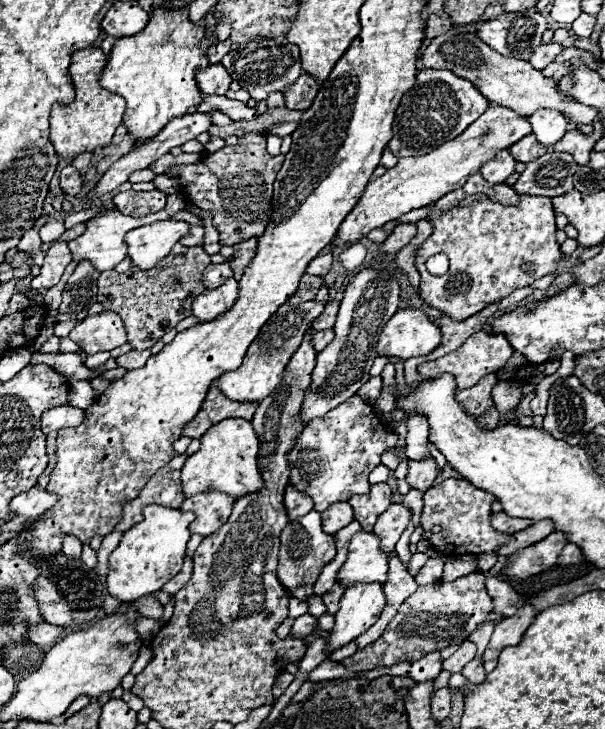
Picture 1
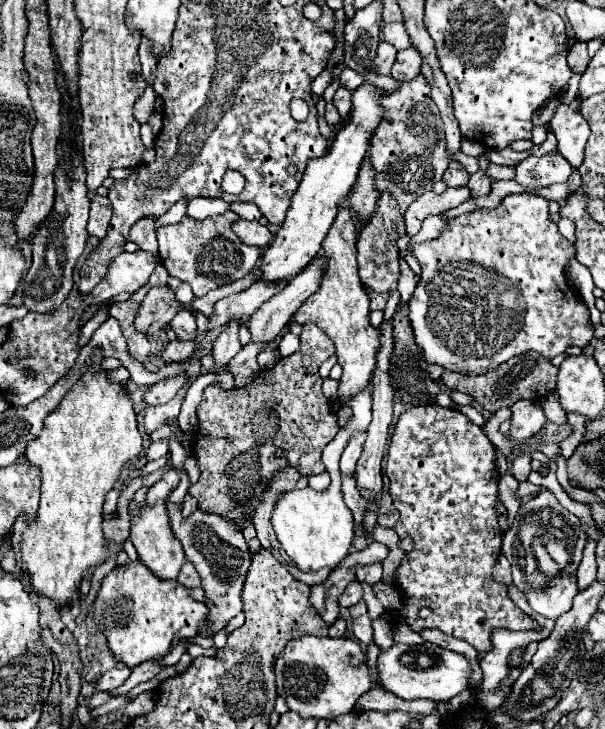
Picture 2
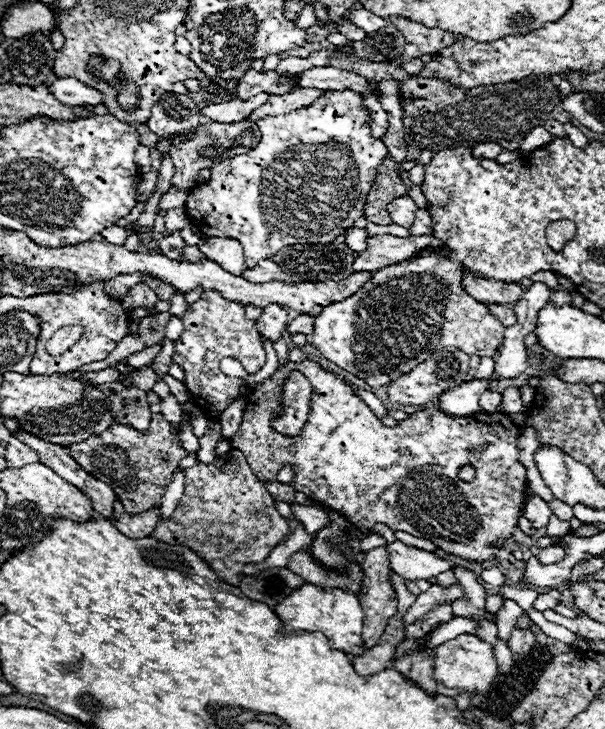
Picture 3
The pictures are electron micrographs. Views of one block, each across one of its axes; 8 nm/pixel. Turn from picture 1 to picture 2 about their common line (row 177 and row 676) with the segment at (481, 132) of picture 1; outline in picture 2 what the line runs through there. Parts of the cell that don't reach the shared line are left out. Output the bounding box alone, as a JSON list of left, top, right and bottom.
[378,642,472,704]

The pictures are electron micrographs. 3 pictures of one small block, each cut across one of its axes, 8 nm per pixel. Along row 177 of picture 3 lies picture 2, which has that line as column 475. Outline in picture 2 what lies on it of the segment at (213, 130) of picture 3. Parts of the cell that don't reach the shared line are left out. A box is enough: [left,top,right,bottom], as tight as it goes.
[468,170,490,196]

